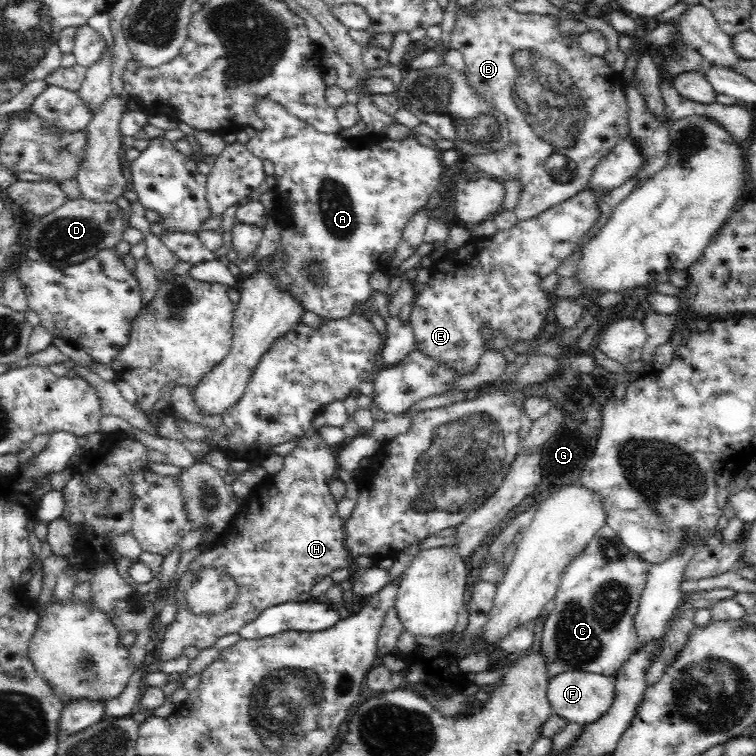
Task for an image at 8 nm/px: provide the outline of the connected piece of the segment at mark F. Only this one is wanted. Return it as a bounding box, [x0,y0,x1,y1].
[546,671,615,724]

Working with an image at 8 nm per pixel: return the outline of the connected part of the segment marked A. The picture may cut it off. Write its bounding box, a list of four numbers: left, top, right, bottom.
[245,99,443,318]

